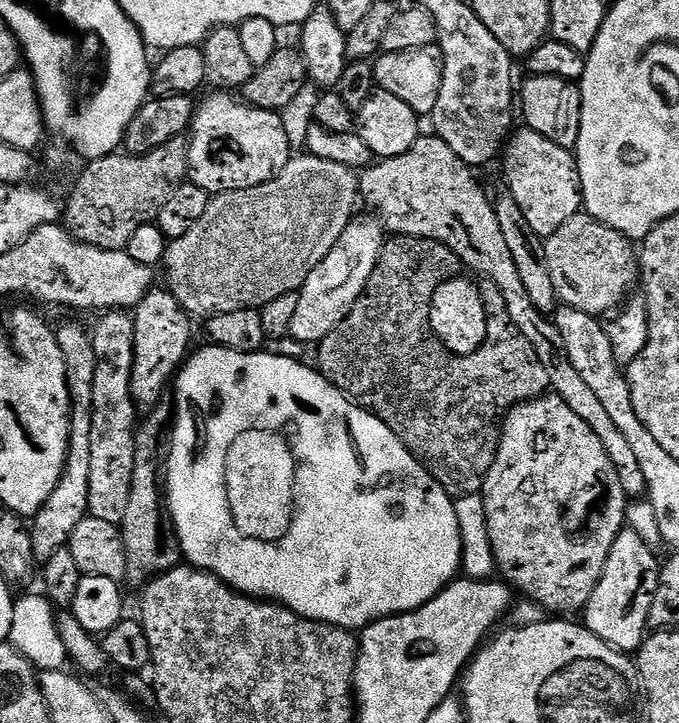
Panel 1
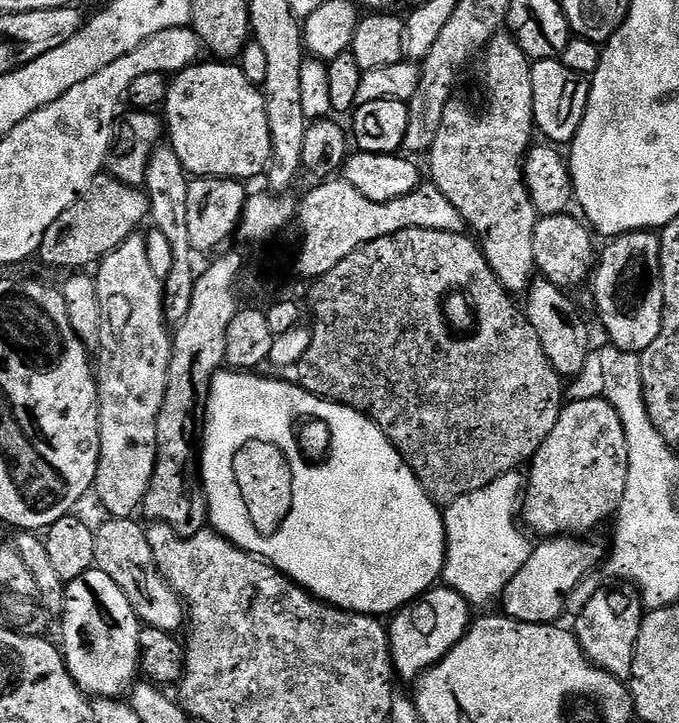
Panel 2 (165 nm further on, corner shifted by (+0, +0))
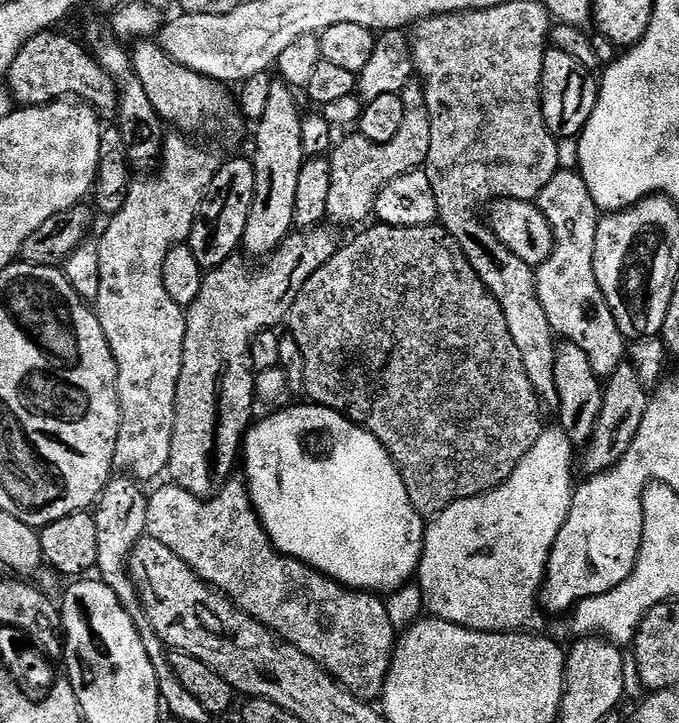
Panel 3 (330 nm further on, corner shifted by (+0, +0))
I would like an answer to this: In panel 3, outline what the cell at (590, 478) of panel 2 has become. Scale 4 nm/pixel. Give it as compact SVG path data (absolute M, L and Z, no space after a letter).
M631 362L621 364L620 369L607 379L602 414L598 418L591 440L583 449L585 473L605 472L624 457L638 434L638 426L642 426L649 399L649 389L642 382L635 364Z

